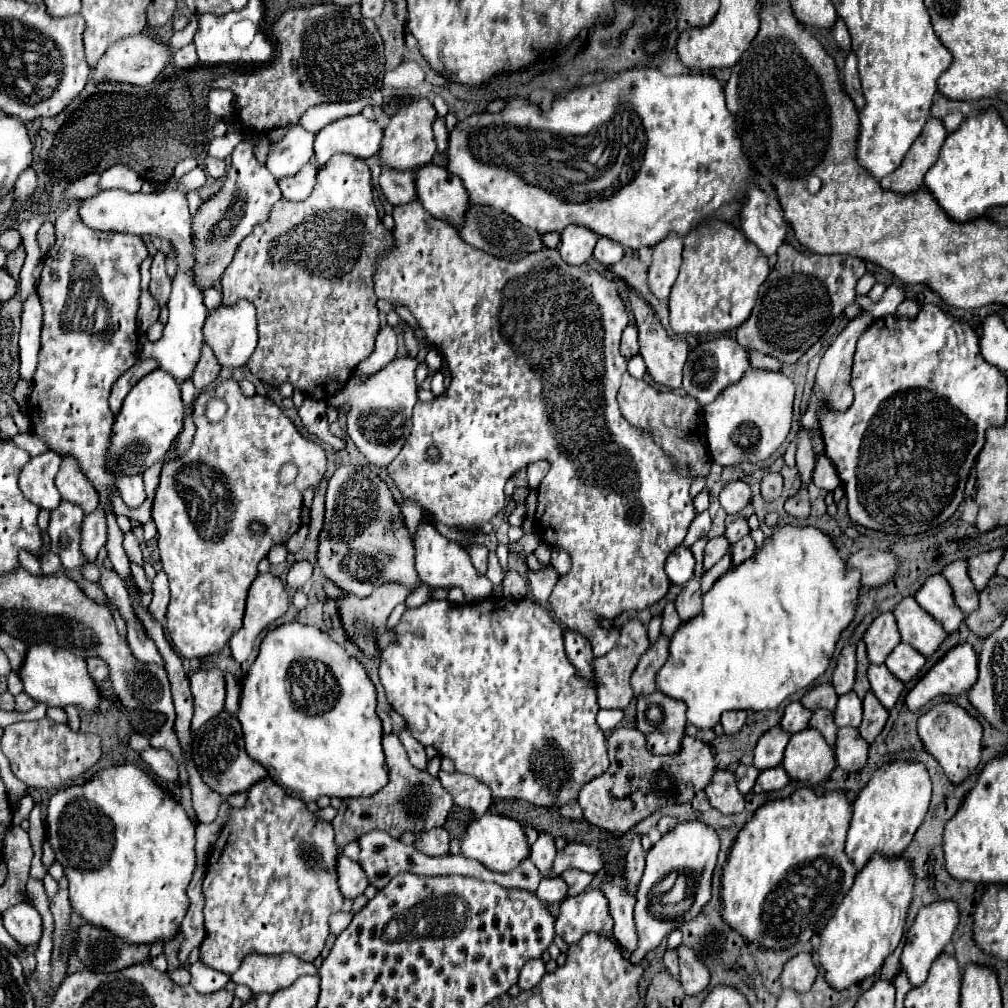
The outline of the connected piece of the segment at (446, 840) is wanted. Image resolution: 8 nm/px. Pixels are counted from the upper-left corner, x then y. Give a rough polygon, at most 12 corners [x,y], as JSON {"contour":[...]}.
{"contour":[[444,828],[418,836],[414,846],[428,856],[450,856]]}

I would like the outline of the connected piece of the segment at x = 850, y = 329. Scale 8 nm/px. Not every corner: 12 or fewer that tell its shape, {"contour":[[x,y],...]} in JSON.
{"contour":[[862,310],[822,356],[802,426],[818,430],[820,402],[852,404],[848,380],[858,338],[874,322]]}

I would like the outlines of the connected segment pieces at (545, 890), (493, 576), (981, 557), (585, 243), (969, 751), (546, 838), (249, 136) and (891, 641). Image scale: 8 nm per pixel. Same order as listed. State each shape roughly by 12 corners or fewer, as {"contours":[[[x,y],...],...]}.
{"contours":[[[540,880],[536,898],[544,904],[566,898],[564,880]],[[494,548],[488,554],[486,578],[498,586],[502,582],[502,568]],[[1002,548],[968,558],[968,576],[976,590],[986,586],[1002,560]],[[584,226],[562,232],[560,256],[586,264],[598,236]],[[958,704],[918,718],[924,748],[948,780],[976,770],[982,726]],[[546,832],[530,846],[530,860],[548,872],[556,856],[554,838]],[[286,124],[280,140],[244,132],[268,142],[266,168],[276,180],[294,176],[314,156],[314,134]],[[892,612],[864,632],[870,664],[884,664],[900,642]]]}

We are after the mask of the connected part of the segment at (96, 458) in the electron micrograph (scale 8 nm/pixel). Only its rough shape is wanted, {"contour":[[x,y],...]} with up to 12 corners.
{"contour":[[72,202],[54,222],[30,392],[34,434],[98,492],[106,460],[112,384],[138,360],[142,238]]}

